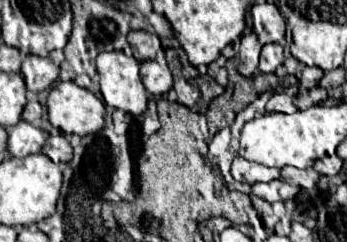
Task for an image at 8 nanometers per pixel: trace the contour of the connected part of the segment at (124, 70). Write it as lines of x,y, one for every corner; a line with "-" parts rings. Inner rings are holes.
110,51
110,53
96,57
96,67
98,67
98,75
100,75
100,91
102,91
106,105
116,107
124,113
130,113
134,117
138,117
146,111
148,91
142,85
140,73
138,73
140,63
134,57
126,57
122,51

